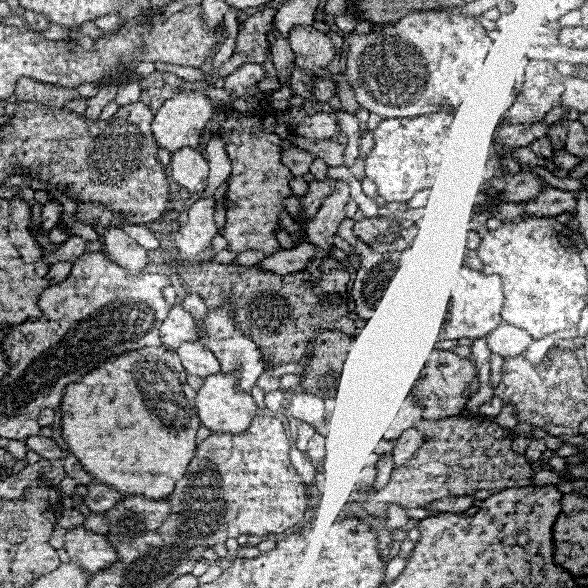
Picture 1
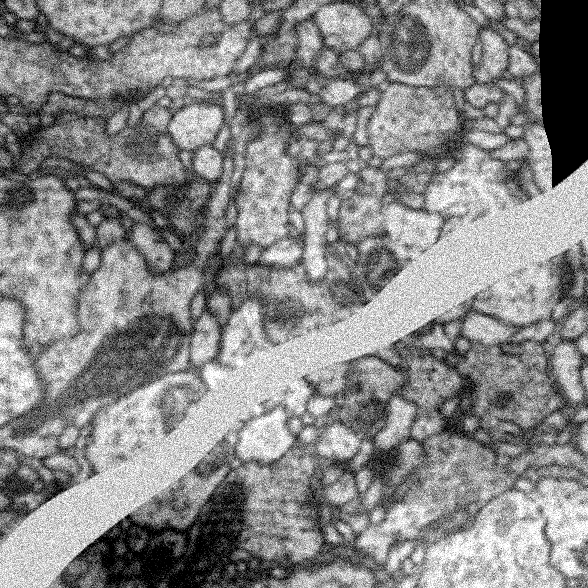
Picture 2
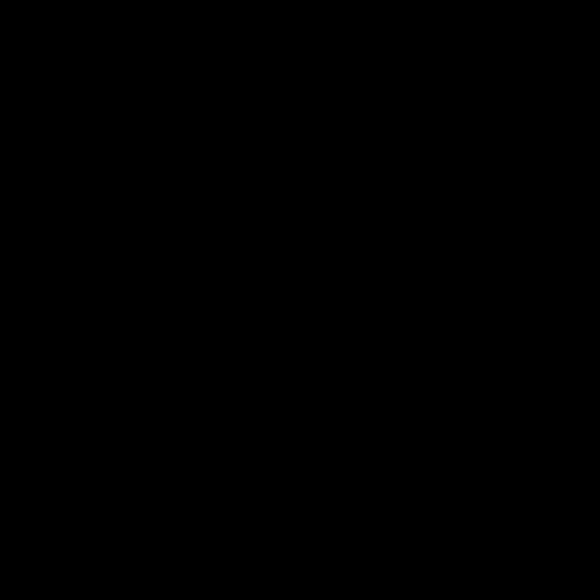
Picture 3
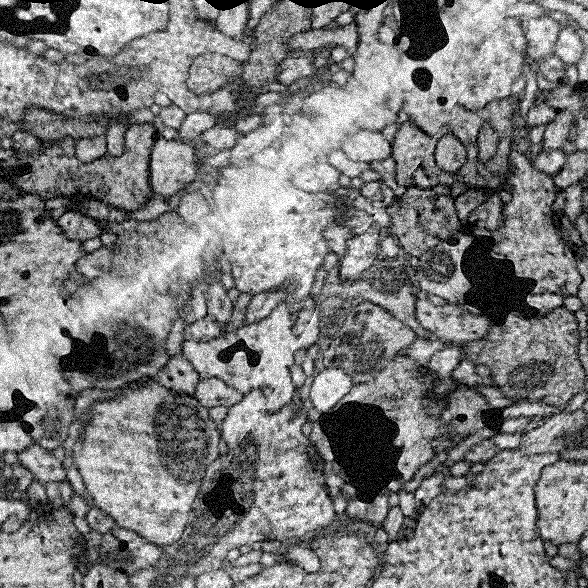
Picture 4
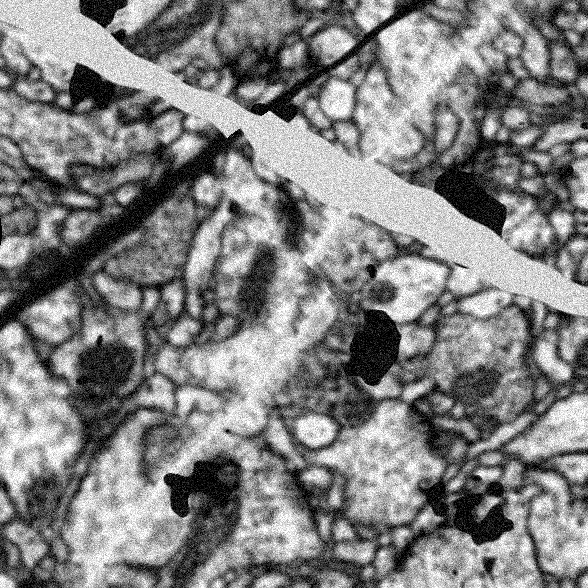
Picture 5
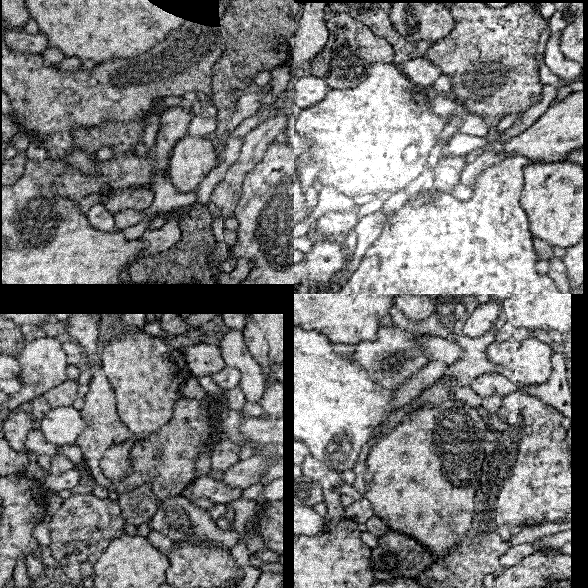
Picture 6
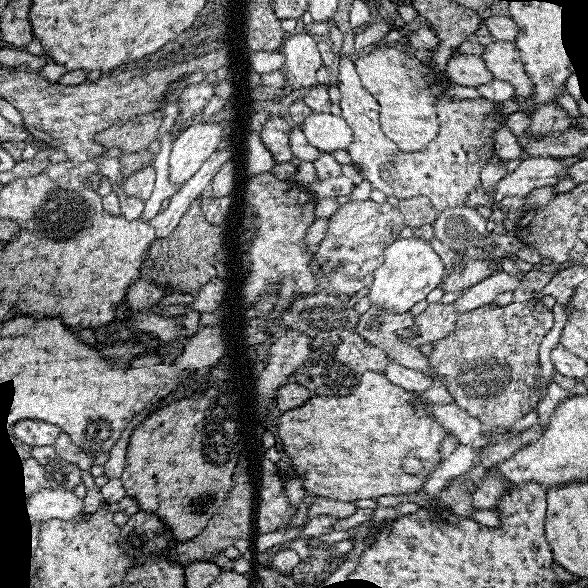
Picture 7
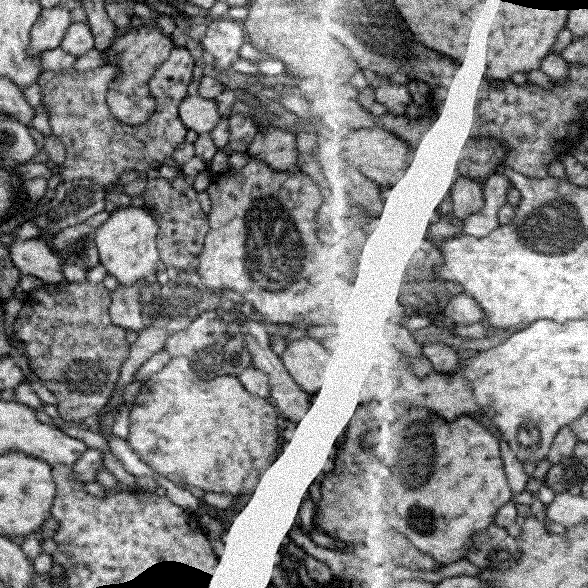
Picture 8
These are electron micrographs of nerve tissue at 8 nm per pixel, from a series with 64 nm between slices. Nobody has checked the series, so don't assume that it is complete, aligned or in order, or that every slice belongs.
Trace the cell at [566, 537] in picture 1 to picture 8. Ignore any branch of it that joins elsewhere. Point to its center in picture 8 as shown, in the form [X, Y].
[18, 487]

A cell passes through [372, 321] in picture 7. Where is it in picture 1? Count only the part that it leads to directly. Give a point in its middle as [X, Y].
[447, 376]

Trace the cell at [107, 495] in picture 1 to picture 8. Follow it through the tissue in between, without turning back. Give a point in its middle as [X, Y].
[507, 515]

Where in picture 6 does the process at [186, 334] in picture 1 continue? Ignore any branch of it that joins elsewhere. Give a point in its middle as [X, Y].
[482, 320]

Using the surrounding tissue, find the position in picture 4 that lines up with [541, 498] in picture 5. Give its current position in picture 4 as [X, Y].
[553, 464]

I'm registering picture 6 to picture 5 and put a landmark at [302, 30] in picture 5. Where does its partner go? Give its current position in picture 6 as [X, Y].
[5, 344]

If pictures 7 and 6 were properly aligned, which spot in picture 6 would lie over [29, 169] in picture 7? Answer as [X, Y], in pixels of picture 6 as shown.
[10, 169]

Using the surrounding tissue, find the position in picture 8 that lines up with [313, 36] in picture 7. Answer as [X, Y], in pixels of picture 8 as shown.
[214, 22]

